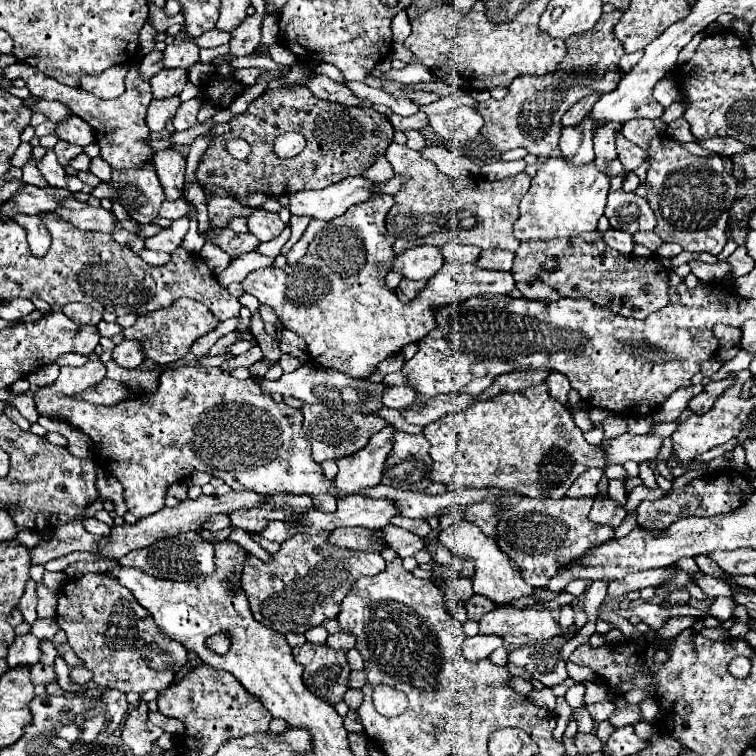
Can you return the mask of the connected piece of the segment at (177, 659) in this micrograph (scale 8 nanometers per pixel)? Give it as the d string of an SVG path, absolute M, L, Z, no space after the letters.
M86 573L78 579L68 579L58 591L56 613L58 617L62 617L56 621L60 629L64 629L70 647L74 649L76 657L82 659L84 667L92 673L92 681L100 687L118 689L122 693L134 691L138 695L142 695L148 689L162 691L170 687L174 675L188 663L186 647L182 647L182 643L170 639L168 635L164 635L154 623L152 615L142 605L138 605L134 595L126 591L126 587L122 587L118 579L114 579L114 575L110 573L102 573L102 575Z

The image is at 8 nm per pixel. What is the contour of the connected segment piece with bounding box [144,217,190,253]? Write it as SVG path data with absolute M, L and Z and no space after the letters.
M188 217L184 219L178 219L174 221L168 229L162 229L158 235L154 237L148 237L144 243L146 243L146 249L152 249L152 251L166 251L166 253L172 253L174 247L178 247L178 243L182 243L186 231L188 231Z

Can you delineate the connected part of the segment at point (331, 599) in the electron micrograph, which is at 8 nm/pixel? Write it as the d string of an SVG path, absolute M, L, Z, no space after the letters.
M322 531L322 535L294 535L294 539L286 539L286 543L280 543L278 553L270 553L270 563L260 561L252 553L246 555L244 561L244 573L242 573L242 589L248 595L252 617L262 623L264 627L270 627L282 635L288 631L292 633L306 633L308 629L322 625L326 619L336 619L340 613L342 597L346 597L346 591L356 583L362 575L376 575L384 571L386 561L380 553L374 551L350 551L342 547L330 547L328 543L330 533Z

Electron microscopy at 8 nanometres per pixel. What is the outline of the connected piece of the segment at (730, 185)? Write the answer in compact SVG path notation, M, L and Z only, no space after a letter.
M658 135L650 141L648 149L648 159L650 159L650 167L648 167L648 177L646 177L646 185L648 185L648 203L658 219L656 225L656 233L662 237L662 241L674 241L678 245L682 245L684 251L690 253L712 253L712 255L720 255L724 245L726 245L726 223L728 223L728 209L734 203L736 197L736 181L734 177L728 173L724 161L718 155L712 157L698 157L692 155L688 149L684 149L676 139L672 139L670 135Z

